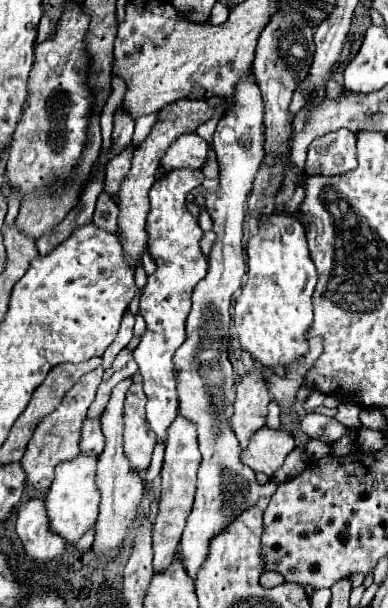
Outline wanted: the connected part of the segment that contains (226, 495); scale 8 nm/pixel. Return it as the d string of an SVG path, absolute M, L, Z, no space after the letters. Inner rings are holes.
M254 76L240 80L234 100L234 110L226 114L228 118L220 118L212 140L220 164L220 190L204 192L208 214L214 222L212 230L216 232L216 242L208 256L208 274L192 292L192 310L186 320L186 340L174 356L178 370L178 408L182 416L198 426L198 442L202 454L194 508L180 538L180 556L186 574L190 574L192 580L196 580L200 566L208 558L208 546L212 538L220 534L228 524L232 524L242 510L254 508L260 496L272 496L278 486L272 480L266 486L258 484L254 472L240 462L240 446L232 434L232 426L228 426L228 418L232 418L232 402L236 400L234 370L228 360L230 298L240 288L240 280L246 274L246 260L242 250L246 196L252 188L254 174L264 160L264 106Z

